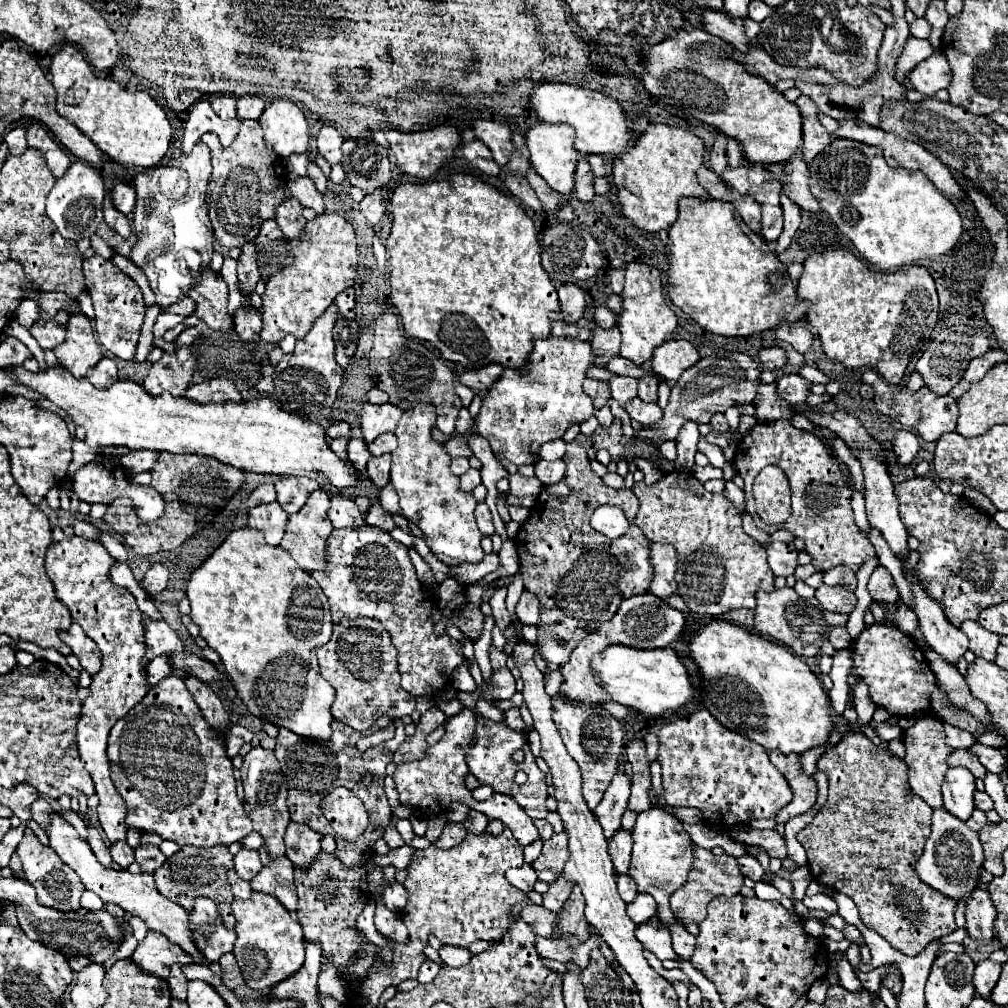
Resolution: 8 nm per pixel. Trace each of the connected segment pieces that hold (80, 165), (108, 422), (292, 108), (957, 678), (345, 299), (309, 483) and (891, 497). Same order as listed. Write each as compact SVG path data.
M75 161L63 177L55 181L55 187L47 195L47 217L55 223L59 233L67 239L79 241L89 239L95 235L97 225L103 221L103 197L105 197L105 185L99 175L99 171L83 161Z
M61 365L45 367L37 373L31 373L23 367L7 367L1 371L7 371L7 375L15 383L21 383L21 385L37 391L39 395L43 395L45 399L49 399L57 407L61 407L71 417L75 427L85 429L85 443L93 449L107 447L107 445L127 445L131 449L155 449L155 451L169 451L169 453L197 453L197 455L205 455L205 457L215 457L221 463L227 463L227 465L237 467L241 471L275 473L275 475L291 475L295 471L323 471L337 489L357 485L353 465L341 461L329 449L327 439L325 439L327 437L325 429L313 421L301 419L295 413L281 411L275 403L271 403L271 399L257 399L257 401L249 401L249 403L231 403L229 401L227 405L217 405L217 403L201 405L201 403L187 401L185 397L173 397L171 393L161 393L161 395L153 397L141 385L137 385L135 381L129 381L129 379L117 381L107 389L97 389L97 387L93 387L93 383L87 377L75 379Z
M277 99L269 103L259 117L259 125L263 127L265 141L279 157L307 151L309 127L297 103L289 99Z
M925 647L923 653L925 653L925 659L929 661L929 667L935 671L939 687L947 693L947 697L957 707L963 707L963 709L971 711L983 723L989 723L989 713L987 713L985 705L979 703L979 699L971 697L969 687L967 687L963 675L959 673L959 669L951 667L951 663L947 663L945 659L939 659L939 655L935 655L935 651L931 651L931 647Z
M347 287L345 291L341 291L335 297L335 305L337 305L341 317L353 319L355 317L355 293L353 293L353 287Z
M287 477L275 483L277 489L277 503L287 511L287 513L297 513L307 497L319 489L319 483L309 477Z
M851 449L853 455L861 461L863 465L863 473L865 473L865 487L867 487L867 495L865 495L865 507L867 507L867 519L871 523L871 527L879 529L883 539L887 541L889 549L893 551L895 557L901 559L901 565L907 565L907 555L909 555L909 545L907 545L907 531L903 527L903 521L899 519L899 501L895 499L895 491L893 491L893 483L889 479L889 473L885 471L885 467L879 463L879 459L875 459L871 453L859 453L855 449Z

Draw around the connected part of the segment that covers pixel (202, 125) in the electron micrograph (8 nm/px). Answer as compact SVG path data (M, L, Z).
M201 99L199 103L193 105L193 111L189 113L189 119L185 123L185 137L183 137L183 153L191 153L195 143L199 141L199 137L207 131L213 133L221 133L223 131L223 119L219 119L219 115L215 115L215 111L211 109L207 99Z

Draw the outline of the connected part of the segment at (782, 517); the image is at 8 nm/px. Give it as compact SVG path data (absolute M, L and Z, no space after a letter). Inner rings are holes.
M767 465L753 485L757 515L767 525L781 525L791 515L791 489L781 467Z

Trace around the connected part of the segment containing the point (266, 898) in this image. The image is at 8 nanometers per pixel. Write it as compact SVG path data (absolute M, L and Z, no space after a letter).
M253 893L249 899L233 899L231 911L237 919L235 931L237 941L233 955L241 967L243 979L251 989L265 991L281 983L283 979L291 977L305 959L305 941L303 941L303 927L295 919L291 911L287 911L279 899L267 893Z

